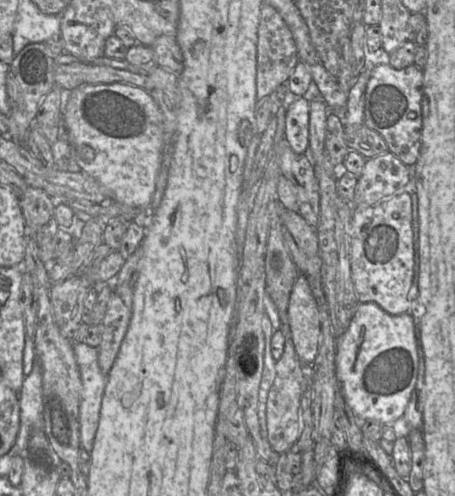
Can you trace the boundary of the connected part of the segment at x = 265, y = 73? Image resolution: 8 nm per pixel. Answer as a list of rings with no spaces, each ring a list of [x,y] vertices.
[[[263,3],[257,31],[256,99],[267,97],[278,86],[286,84],[299,62],[293,35],[278,11]]]

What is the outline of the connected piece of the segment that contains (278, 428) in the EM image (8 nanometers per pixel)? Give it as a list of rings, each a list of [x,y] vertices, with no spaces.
[[[290,327],[284,337],[284,352],[275,363],[276,375],[266,403],[267,439],[271,449],[277,454],[291,450],[300,435],[301,361],[294,349]]]

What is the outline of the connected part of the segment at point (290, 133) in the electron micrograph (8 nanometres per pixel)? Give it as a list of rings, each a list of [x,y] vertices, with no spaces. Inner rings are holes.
[[[303,97],[286,108],[284,140],[297,154],[305,154],[308,149],[309,109],[309,102]]]

